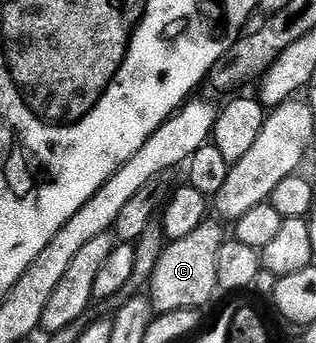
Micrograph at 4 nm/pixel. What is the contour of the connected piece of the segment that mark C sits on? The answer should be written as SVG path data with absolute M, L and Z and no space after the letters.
M215 219L203 221L185 239L170 242L157 259L149 282L149 300L156 314L178 309L202 310L220 292L217 283L217 254L225 240L223 229Z

